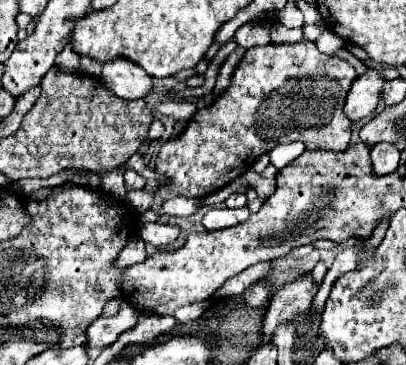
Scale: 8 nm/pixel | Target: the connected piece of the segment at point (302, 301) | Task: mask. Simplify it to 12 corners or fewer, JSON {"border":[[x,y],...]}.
{"border":[[305,280],[283,284],[267,306],[263,342],[277,326],[305,316],[317,286]]}

